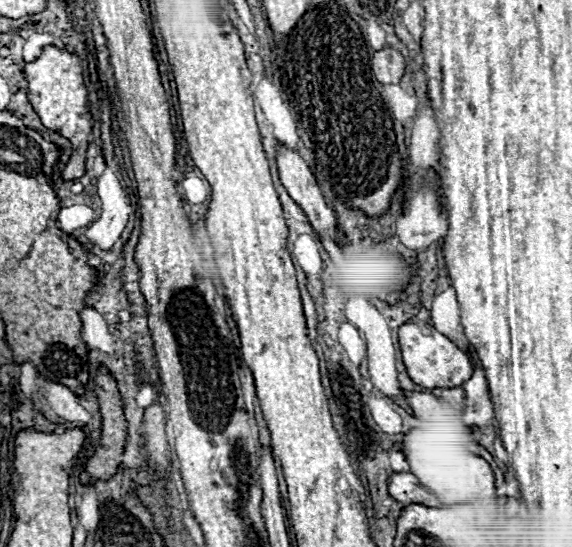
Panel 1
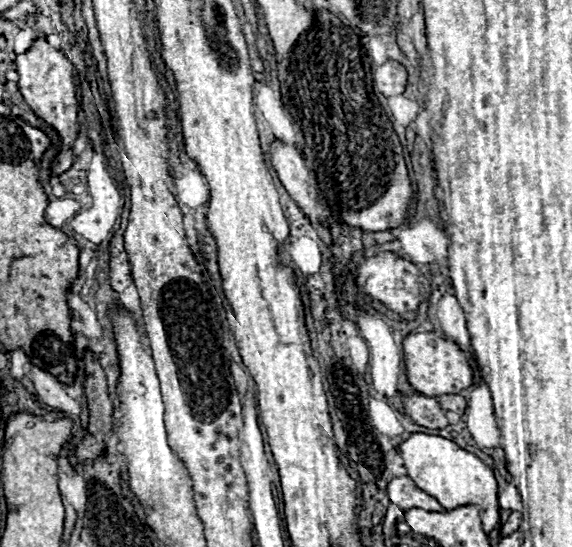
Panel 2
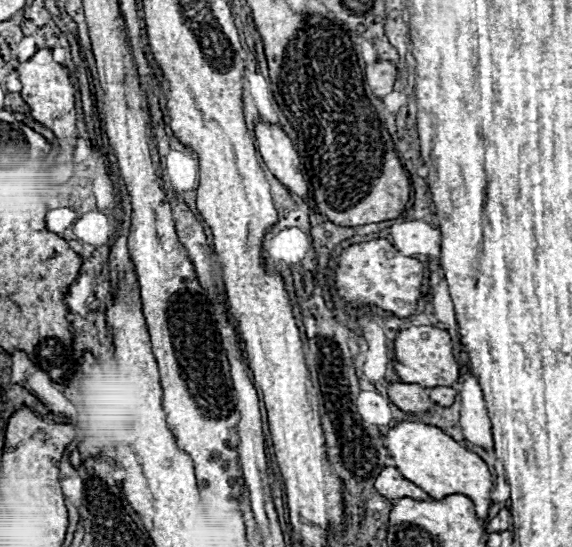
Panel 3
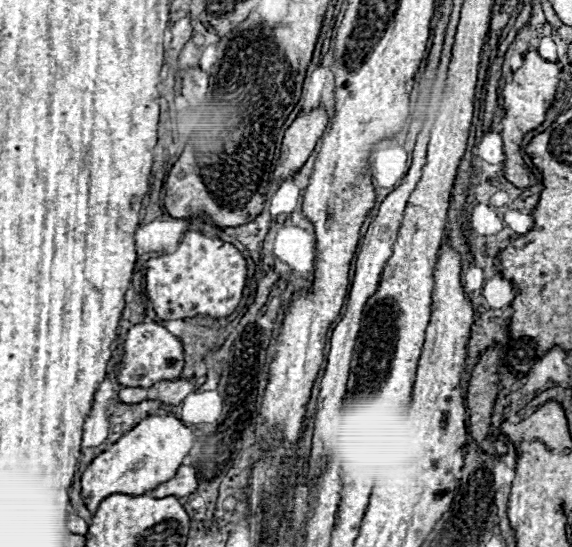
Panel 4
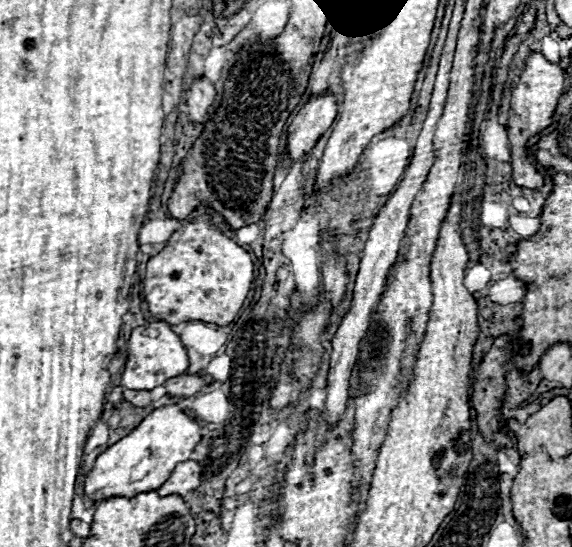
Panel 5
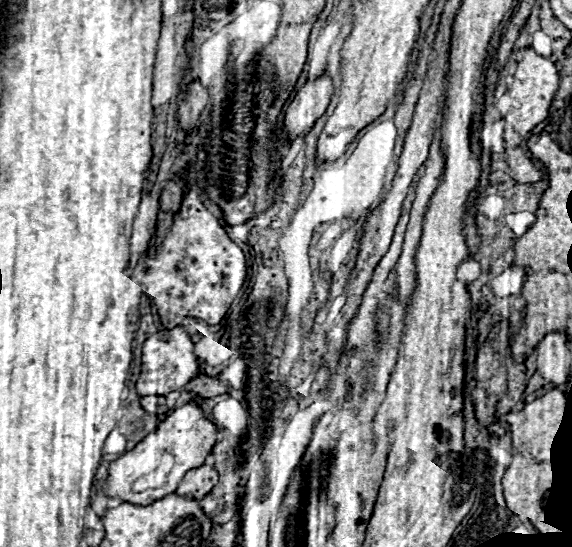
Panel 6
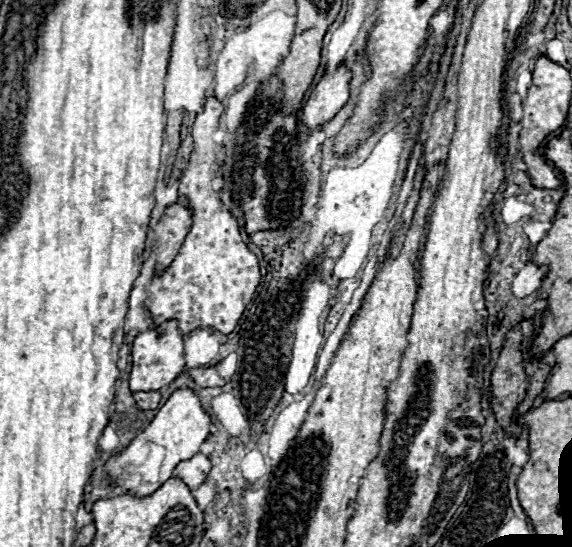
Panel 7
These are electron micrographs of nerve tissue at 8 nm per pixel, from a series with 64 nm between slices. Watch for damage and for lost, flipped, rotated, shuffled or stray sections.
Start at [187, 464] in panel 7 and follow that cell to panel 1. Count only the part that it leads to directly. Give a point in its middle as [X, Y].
[403, 487]

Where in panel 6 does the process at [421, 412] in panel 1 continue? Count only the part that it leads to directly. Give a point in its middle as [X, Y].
[204, 386]

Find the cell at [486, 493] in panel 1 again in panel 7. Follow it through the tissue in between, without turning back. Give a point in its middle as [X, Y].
[182, 425]

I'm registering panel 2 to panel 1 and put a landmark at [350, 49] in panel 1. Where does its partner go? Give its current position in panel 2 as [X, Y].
[356, 57]

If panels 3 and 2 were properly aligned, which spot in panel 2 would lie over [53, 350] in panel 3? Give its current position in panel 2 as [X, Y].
[47, 342]

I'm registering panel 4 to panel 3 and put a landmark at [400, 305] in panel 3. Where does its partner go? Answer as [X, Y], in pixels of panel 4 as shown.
[171, 305]

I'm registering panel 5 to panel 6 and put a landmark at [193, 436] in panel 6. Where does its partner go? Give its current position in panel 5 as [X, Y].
[182, 430]

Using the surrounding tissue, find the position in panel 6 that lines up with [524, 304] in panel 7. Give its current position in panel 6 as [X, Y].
[513, 298]

